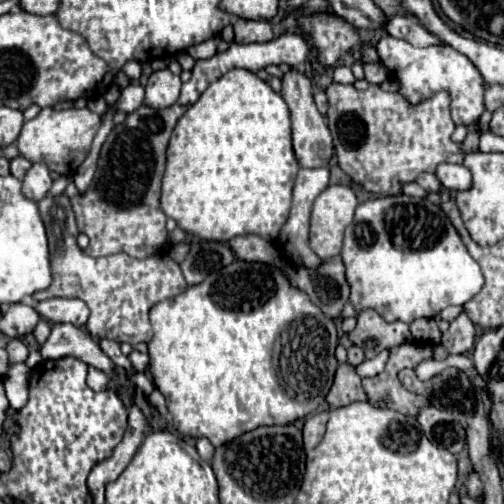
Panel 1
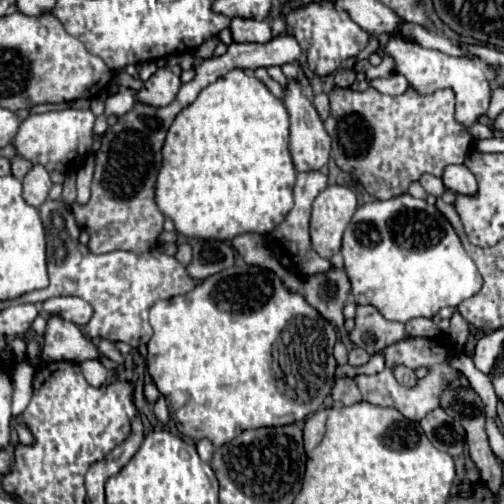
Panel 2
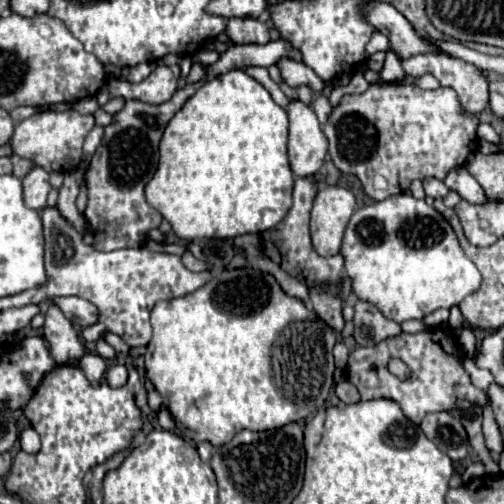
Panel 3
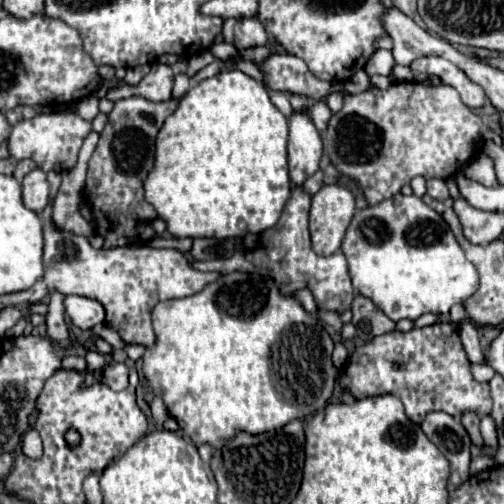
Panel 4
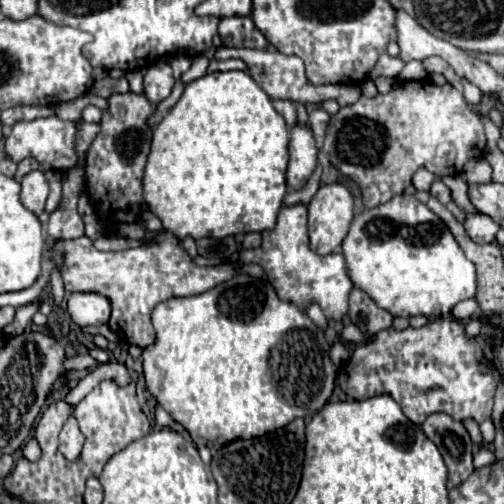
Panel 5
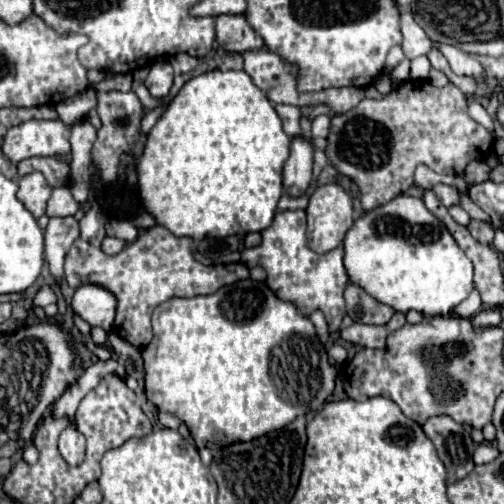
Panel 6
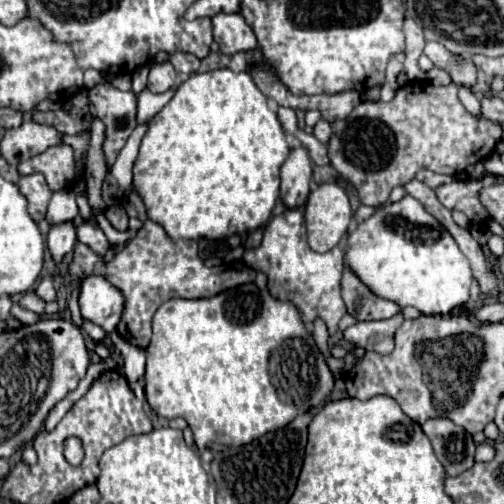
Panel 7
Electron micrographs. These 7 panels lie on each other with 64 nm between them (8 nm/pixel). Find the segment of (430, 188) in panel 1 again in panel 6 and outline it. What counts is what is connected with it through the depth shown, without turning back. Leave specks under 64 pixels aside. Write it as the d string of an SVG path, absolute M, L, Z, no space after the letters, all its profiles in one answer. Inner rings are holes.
M436 184L436 186L432 188L432 192L438 196L438 200L440 200L444 206L458 204L458 192L456 192L456 188L452 188L452 186L446 186L446 184Z

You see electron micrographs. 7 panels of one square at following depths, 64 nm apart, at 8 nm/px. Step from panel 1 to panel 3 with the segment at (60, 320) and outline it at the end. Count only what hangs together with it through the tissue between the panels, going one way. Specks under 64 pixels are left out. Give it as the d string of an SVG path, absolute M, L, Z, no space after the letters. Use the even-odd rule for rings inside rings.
M78 296L56 298L56 300L52 300L52 304L56 304L64 312L64 316L68 316L68 320L72 320L74 324L78 324L82 328L94 324L98 318L96 306L84 298L78 298Z

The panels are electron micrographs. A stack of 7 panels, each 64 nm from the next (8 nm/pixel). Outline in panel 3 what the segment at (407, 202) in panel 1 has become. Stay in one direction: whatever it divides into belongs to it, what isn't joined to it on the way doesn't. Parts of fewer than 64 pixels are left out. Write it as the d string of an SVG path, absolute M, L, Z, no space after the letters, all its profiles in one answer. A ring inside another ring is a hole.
M396 194L358 208L344 232L340 254L352 280L352 292L360 300L376 304L384 316L398 324L410 318L424 318L438 308L458 306L482 282L478 268L460 248L444 216L410 194Z

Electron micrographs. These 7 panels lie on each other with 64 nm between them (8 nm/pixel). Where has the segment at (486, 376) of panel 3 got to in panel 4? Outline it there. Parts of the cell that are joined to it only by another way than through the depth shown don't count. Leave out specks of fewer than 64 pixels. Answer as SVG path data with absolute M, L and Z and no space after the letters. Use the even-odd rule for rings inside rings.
M472 364L472 376L476 378L476 382L488 382L492 380L494 376L494 370L490 366L484 366L484 364Z

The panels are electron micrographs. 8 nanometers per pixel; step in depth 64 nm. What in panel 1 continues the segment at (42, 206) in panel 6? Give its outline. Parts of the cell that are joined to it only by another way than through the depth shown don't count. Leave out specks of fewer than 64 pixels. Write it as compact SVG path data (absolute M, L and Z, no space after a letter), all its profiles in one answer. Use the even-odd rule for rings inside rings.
M34 162L22 182L22 194L34 202L42 200L52 188L52 176L44 162Z

